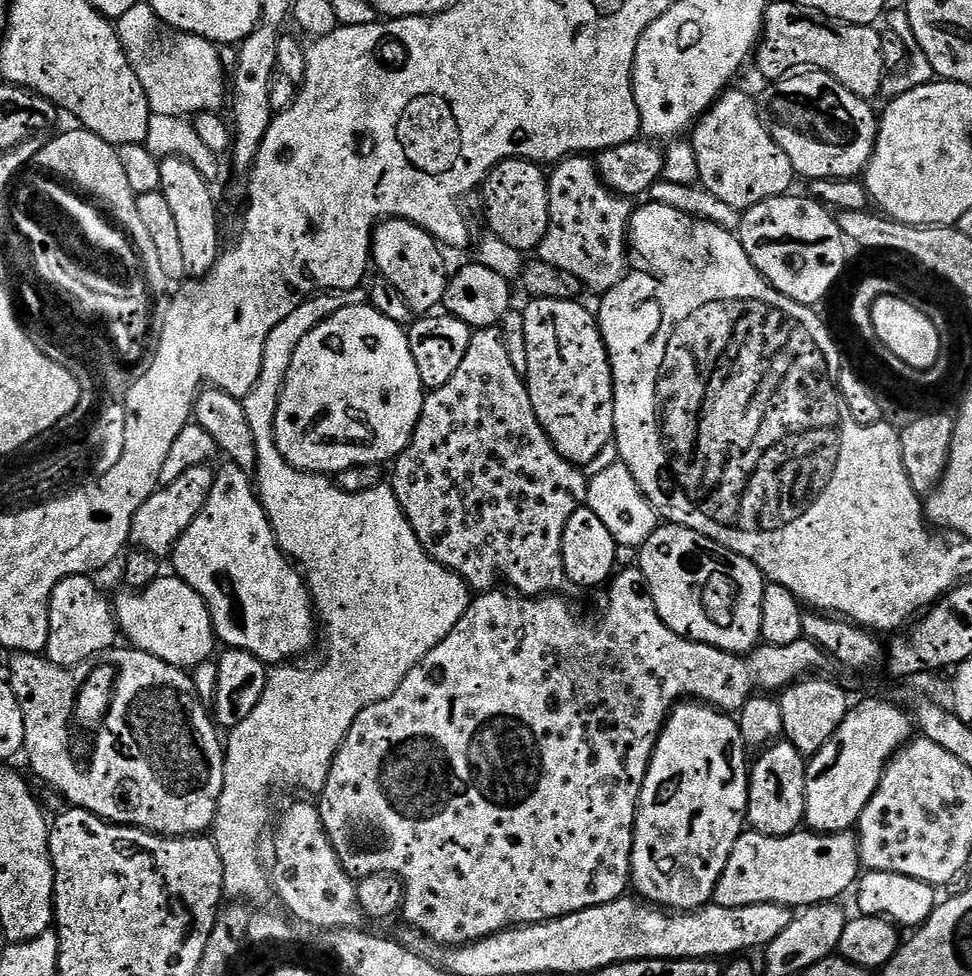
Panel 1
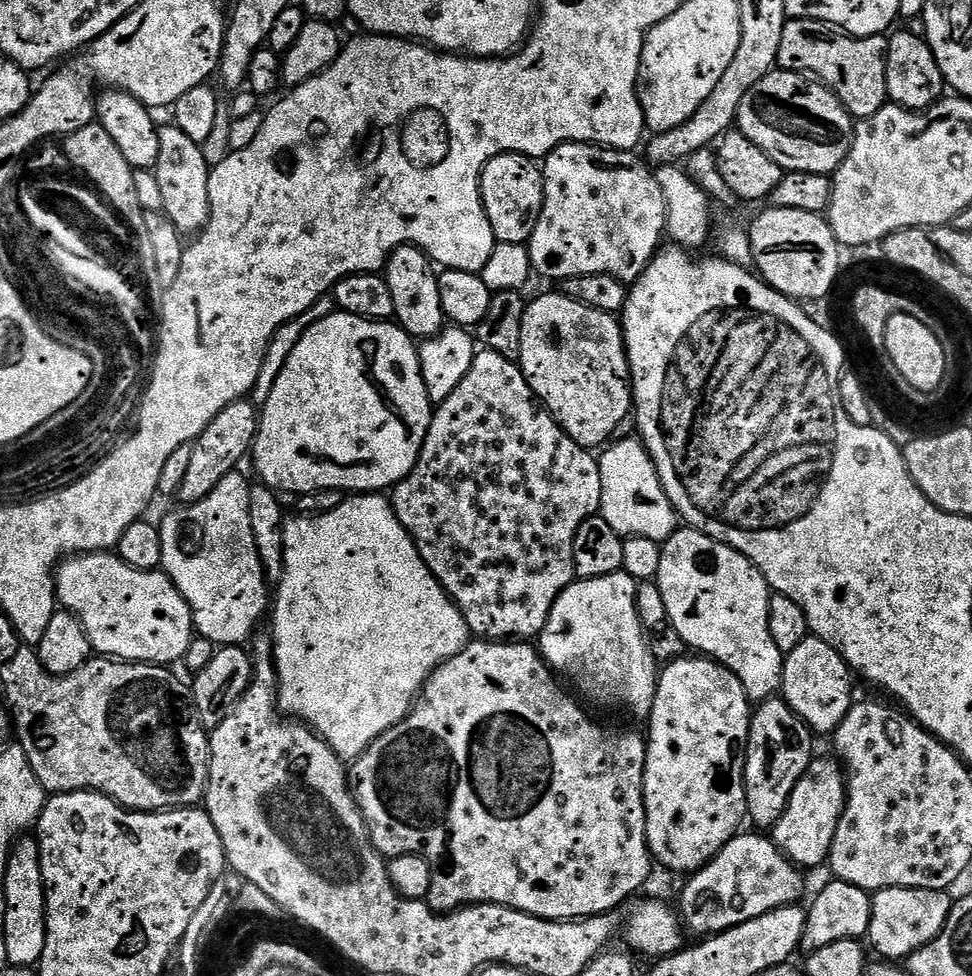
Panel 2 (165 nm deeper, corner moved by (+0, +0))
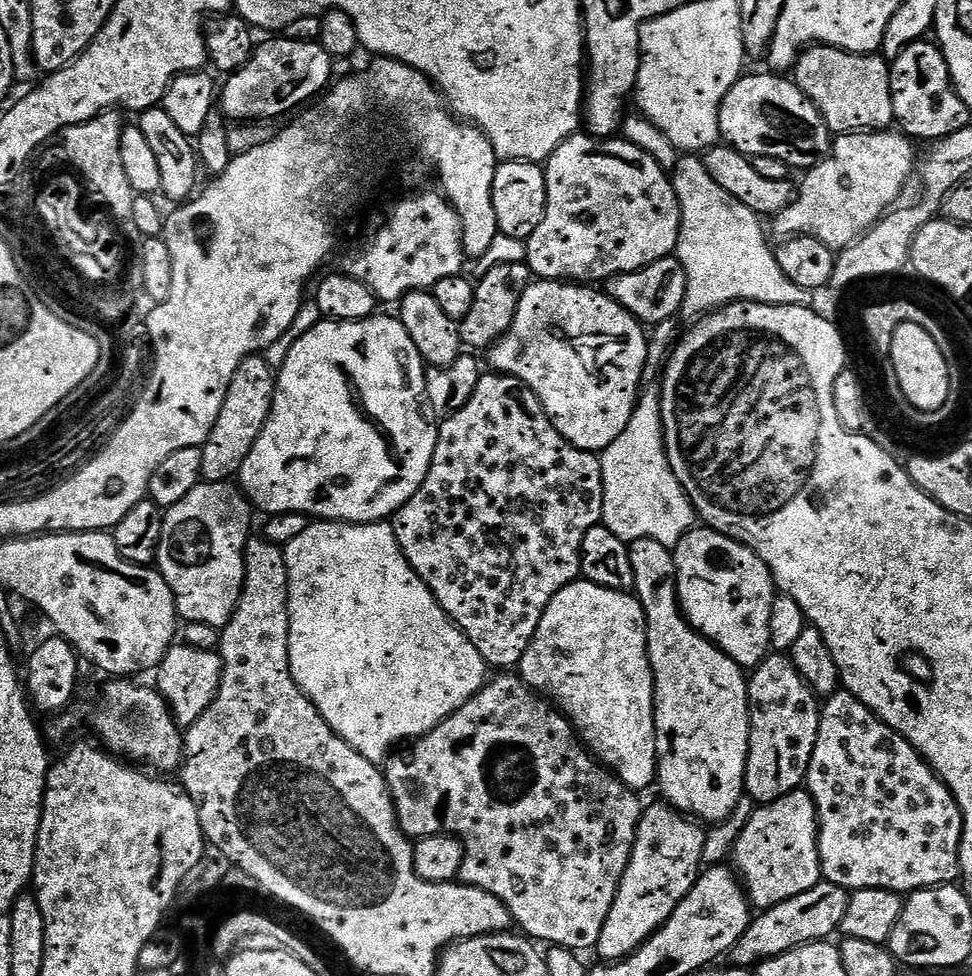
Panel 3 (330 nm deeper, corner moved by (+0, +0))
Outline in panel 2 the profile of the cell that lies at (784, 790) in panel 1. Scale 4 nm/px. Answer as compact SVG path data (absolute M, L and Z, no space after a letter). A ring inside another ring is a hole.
M784 699L761 700L755 705L744 758L744 807L747 819L753 820L760 827L757 829L771 830L782 818L794 786L798 786L802 774L813 762L812 739L814 739L812 729L802 722L802 718L798 718L798 714L794 714L794 710L790 710Z

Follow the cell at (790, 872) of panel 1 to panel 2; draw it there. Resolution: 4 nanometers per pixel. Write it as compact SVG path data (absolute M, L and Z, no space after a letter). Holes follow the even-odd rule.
M744 835L733 836L732 841L710 863L687 877L688 885L680 896L678 911L689 933L697 932L697 937L707 938L715 933L725 932L727 928L733 928L742 922L750 922L775 908L797 903L801 899L799 896L804 892L805 873L793 864L767 835Z

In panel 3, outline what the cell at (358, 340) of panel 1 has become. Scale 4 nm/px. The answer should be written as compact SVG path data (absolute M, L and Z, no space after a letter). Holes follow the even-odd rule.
M377 314L368 320L355 320L354 322L321 319L319 324L316 324L306 334L302 334L302 338L294 342L294 346L290 346L290 354L286 354L286 362L278 370L276 393L272 409L266 418L266 426L262 426L262 434L258 434L258 442L254 442L254 450L250 450L250 454L246 454L246 462L242 462L238 484L244 495L259 511L261 508L268 516L297 512L303 516L315 518L317 521L340 520L343 524L378 524L395 516L401 506L410 502L410 498L414 498L434 458L438 428L426 415L424 409L426 404L424 399L425 371L426 365L418 354L418 346L410 342L410 334L406 334L406 330L400 325L395 315Z

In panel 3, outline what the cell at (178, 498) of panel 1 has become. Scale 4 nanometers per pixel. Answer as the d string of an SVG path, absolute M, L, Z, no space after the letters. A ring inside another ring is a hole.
M263 355L248 356L241 362L240 369L230 382L230 390L218 414L218 422L214 422L210 438L206 438L200 448L202 477L207 483L222 484L239 477L242 462L246 462L246 454L254 450L254 442L258 442L258 434L262 434L262 426L266 426L266 418L270 414L276 393L277 375L277 369L271 368Z

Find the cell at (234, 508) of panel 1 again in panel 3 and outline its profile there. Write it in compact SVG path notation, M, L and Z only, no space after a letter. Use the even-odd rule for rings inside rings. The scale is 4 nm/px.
M201 482L197 488L190 490L190 494L186 494L186 498L182 498L182 502L178 502L174 507L167 509L167 511L164 512L162 538L160 539L158 550L156 551L155 563L158 565L160 575L164 577L165 582L168 583L170 590L174 594L174 598L176 599L176 610L181 621L206 622L206 626L214 626L221 630L230 622L230 618L238 606L240 595L244 589L244 547L250 538L250 533L253 531L253 529L251 530L252 512L254 513L254 508L248 497L232 482L225 482L222 484Z

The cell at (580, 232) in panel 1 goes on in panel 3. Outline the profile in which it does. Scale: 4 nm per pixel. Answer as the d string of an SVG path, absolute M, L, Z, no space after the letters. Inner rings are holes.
M577 134L564 140L554 150L554 154L548 157L543 165L544 177L546 178L546 214L542 214L542 222L538 230L527 240L528 269L532 271L533 277L540 280L558 280L561 282L596 282L601 280L607 282L613 276L621 276L627 272L637 272L662 258L673 255L676 251L676 243L680 240L680 199L672 185L671 175L654 162L650 154L646 154L638 146L634 146L623 138L593 138L588 134Z

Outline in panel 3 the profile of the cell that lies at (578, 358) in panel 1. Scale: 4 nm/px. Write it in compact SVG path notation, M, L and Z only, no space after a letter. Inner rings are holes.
M540 280L532 283L526 294L522 294L522 302L518 302L518 314L514 314L514 326L510 326L510 330L506 330L503 338L487 349L486 356L488 356L487 367L491 371L518 378L526 386L530 386L530 390L534 390L546 414L552 419L552 425L558 430L558 434L562 434L562 438L569 440L575 448L600 454L610 446L610 442L614 442L614 438L618 438L618 434L622 434L622 430L626 430L626 422L630 422L632 412L636 408L636 401L642 391L640 379L643 378L644 367L648 364L648 340L644 337L645 325L634 319L622 306L618 306L618 302L614 302L614 298L610 298L607 291L595 292L592 288L595 287L585 286L580 282L558 280Z

